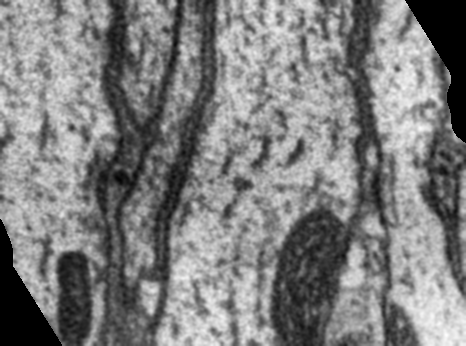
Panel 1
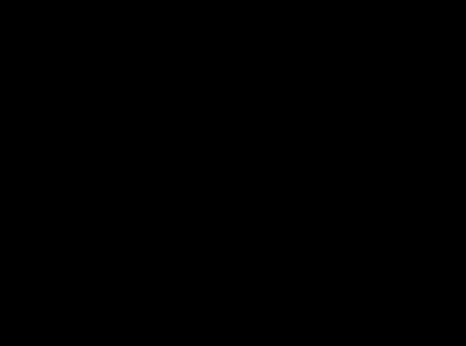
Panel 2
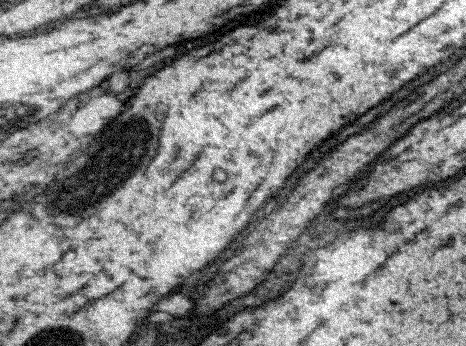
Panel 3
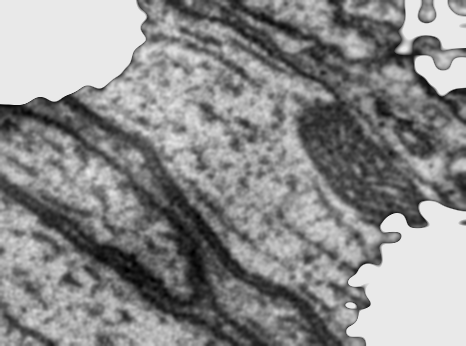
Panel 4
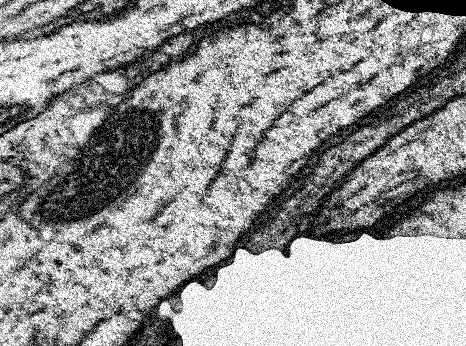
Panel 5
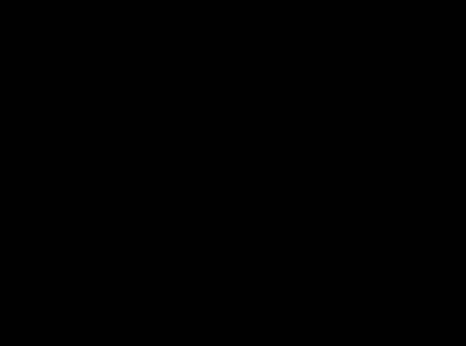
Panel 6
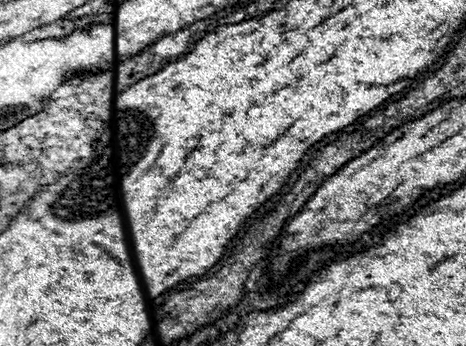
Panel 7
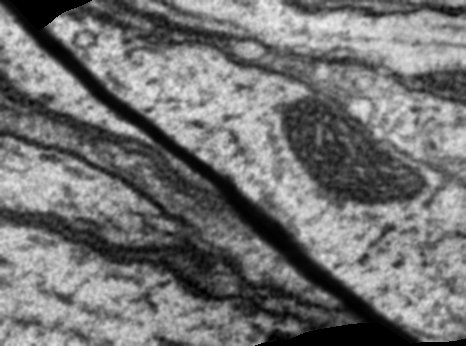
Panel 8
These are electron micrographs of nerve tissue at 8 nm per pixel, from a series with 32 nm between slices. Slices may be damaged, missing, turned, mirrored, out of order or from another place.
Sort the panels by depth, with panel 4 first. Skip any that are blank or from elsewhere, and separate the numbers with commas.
4, 7, 8, 5, 1, 3

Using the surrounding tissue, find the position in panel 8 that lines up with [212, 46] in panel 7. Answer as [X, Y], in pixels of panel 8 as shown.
[206, 59]

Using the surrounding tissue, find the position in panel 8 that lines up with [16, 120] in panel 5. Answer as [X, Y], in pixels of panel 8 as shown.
[425, 89]

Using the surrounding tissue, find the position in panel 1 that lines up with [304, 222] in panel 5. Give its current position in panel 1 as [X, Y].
[153, 138]

